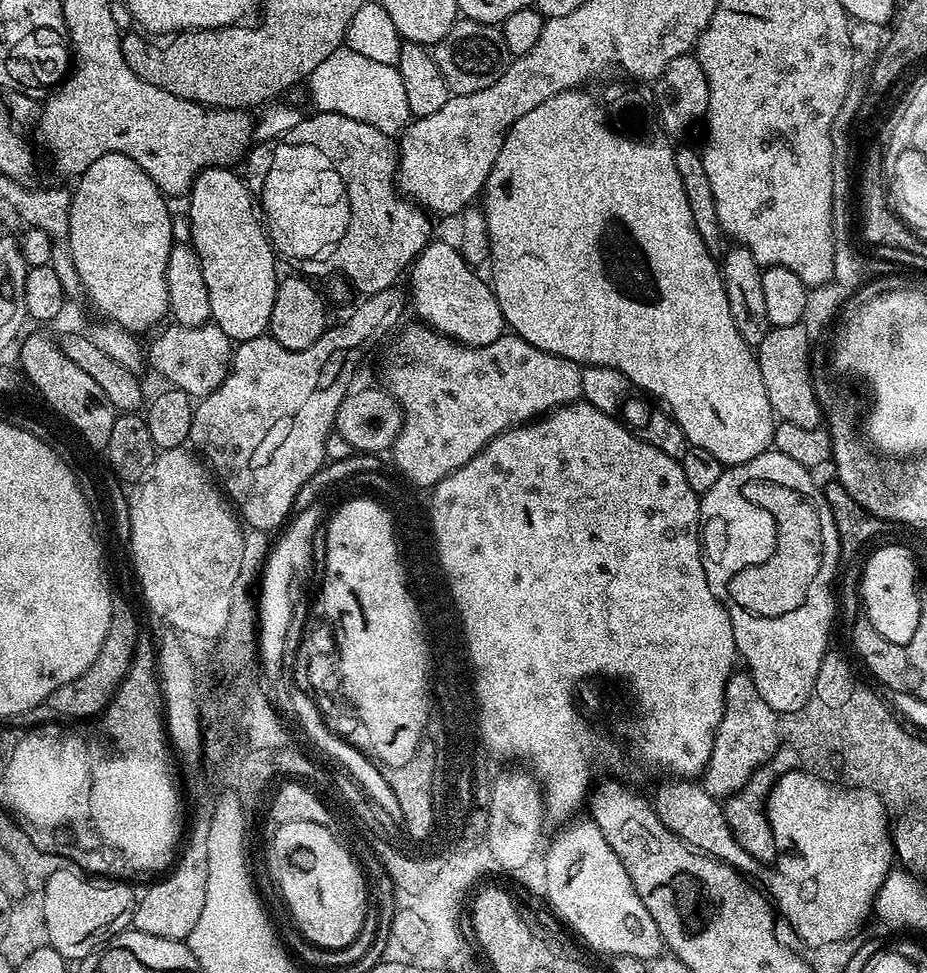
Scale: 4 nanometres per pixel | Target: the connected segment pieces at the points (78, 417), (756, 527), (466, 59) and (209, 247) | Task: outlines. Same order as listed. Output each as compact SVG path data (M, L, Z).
M32 332L28 337L26 336L18 344L20 371L28 377L34 387L42 392L44 398L52 400L56 408L60 408L65 416L72 419L76 425L80 425L87 440L92 441L93 445L109 443L110 430L114 430L114 422L118 413L108 395L102 390L102 386L98 386L98 382L94 382L90 374L85 374L78 366L78 362L70 362L64 349L55 339L51 340L46 333Z
M769 450L758 454L758 458L750 458L750 462L725 467L718 482L714 482L714 486L710 486L710 490L706 490L700 496L700 553L702 554L702 566L706 570L706 582L710 582L710 590L716 595L718 602L724 607L730 618L736 650L743 667L752 677L754 686L758 686L758 694L762 694L762 699L777 714L795 712L804 703L813 699L818 678L818 666L822 666L824 653L830 648L828 635L832 632L832 615L834 618L838 612L838 604L834 599L834 581L838 576L836 564L841 563L838 530L834 526L830 506L826 506L826 498L821 485L819 483L816 485L812 481L812 476L813 473L798 462L794 462L794 458L786 458L786 454Z
M463 18L457 19L452 29L434 46L434 55L442 78L446 78L449 93L465 96L486 90L507 70L510 57L504 36L495 24L483 24Z
M228 166L203 168L196 175L186 201L188 200L188 224L192 227L190 243L200 259L202 278L206 278L206 290L210 294L211 323L216 324L233 342L239 342L258 338L268 332L278 283L278 275L276 276L278 256L258 215L253 193L252 196L248 193L247 186L232 171L233 169Z

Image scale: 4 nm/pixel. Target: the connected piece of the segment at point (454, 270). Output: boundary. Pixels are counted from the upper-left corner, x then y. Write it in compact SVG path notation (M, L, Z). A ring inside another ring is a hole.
M433 239L413 260L406 276L411 311L413 308L420 315L417 317L441 336L449 336L451 340L456 340L460 344L468 344L471 348L490 346L490 342L499 340L506 332L504 315L498 306L498 298L492 292L491 283L485 277L483 280L476 272L479 271L465 262L455 243L447 244L444 240Z

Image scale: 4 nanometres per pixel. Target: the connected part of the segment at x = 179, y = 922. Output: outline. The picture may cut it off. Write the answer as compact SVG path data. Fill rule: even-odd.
M189 825L183 850L179 853L177 864L171 869L172 874L150 887L139 897L136 913L132 919L132 928L155 937L171 940L187 939L197 925L199 915L206 900L206 886L209 882L209 830L204 826Z

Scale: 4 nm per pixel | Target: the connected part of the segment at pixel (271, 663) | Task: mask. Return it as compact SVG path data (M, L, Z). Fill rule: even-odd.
M319 507L299 510L291 517L290 523L283 529L284 537L275 541L263 566L260 586L260 634L258 633L258 661L263 675L276 680L286 671L282 650L286 650L286 630L290 627L292 597L292 579L296 576L296 567L309 559L312 547L312 535L321 527Z

